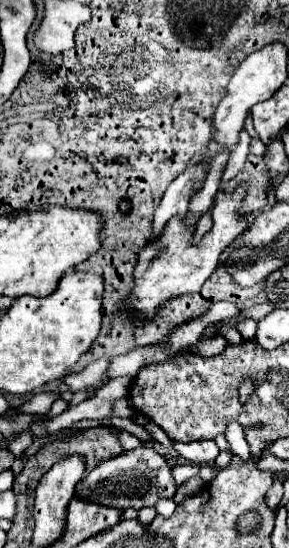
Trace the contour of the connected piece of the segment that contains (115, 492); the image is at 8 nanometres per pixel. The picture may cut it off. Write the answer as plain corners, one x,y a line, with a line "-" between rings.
137,447
133,451
125,451
113,459
99,463
95,469
87,473
87,477
77,483
75,497
117,507
117,509
143,509
153,507
159,499
171,499
177,491
177,485
171,477
171,467
153,447

